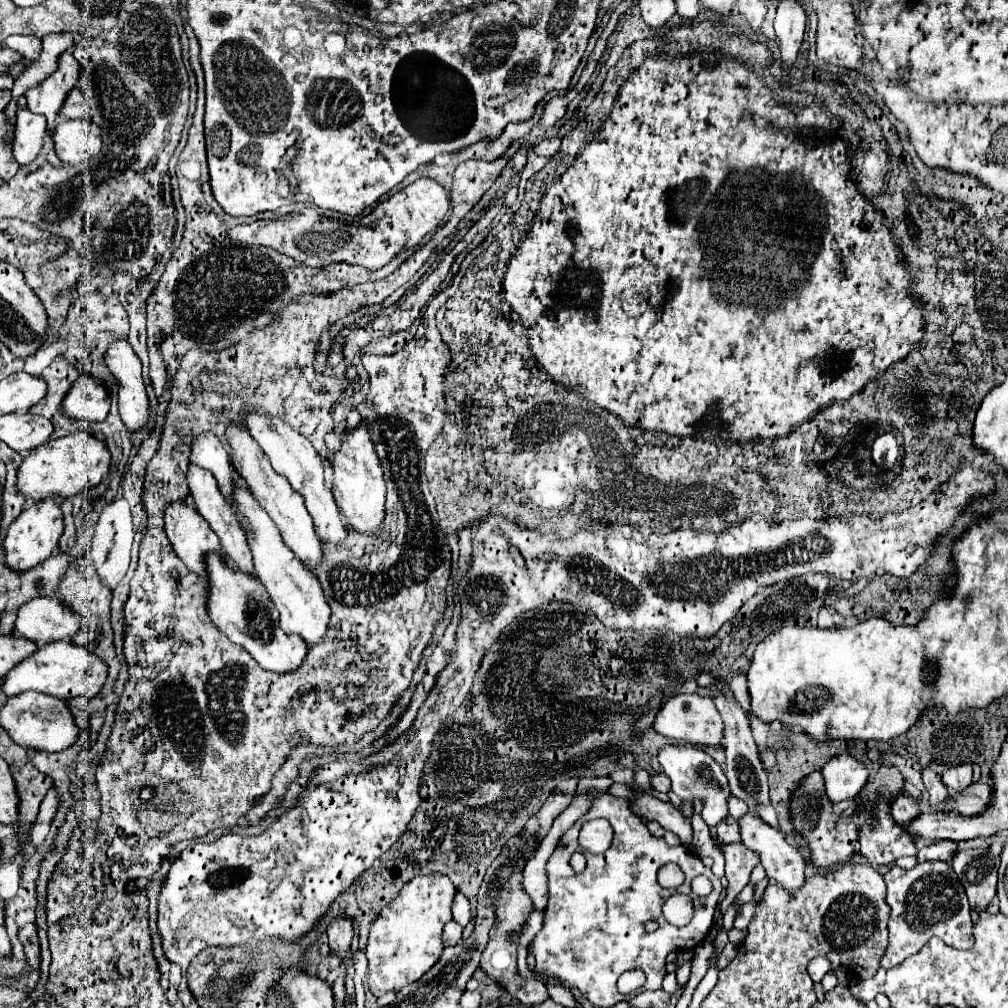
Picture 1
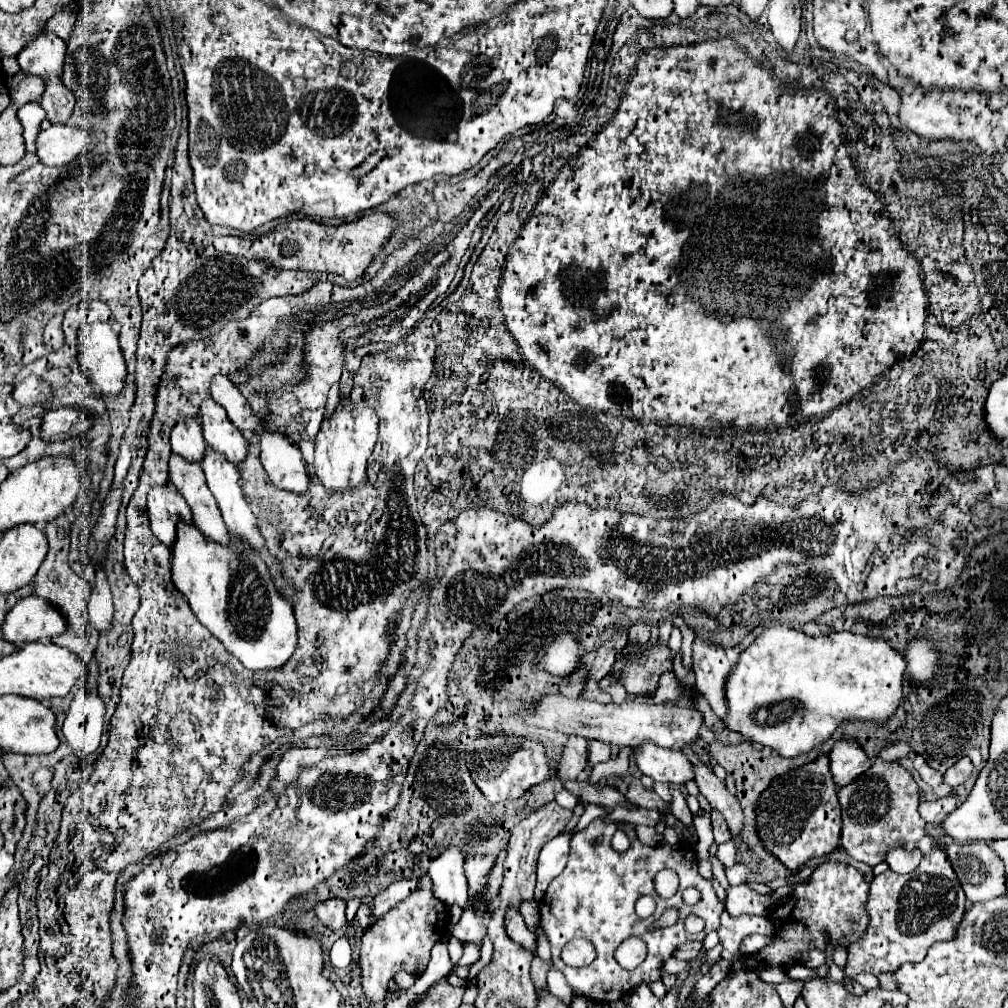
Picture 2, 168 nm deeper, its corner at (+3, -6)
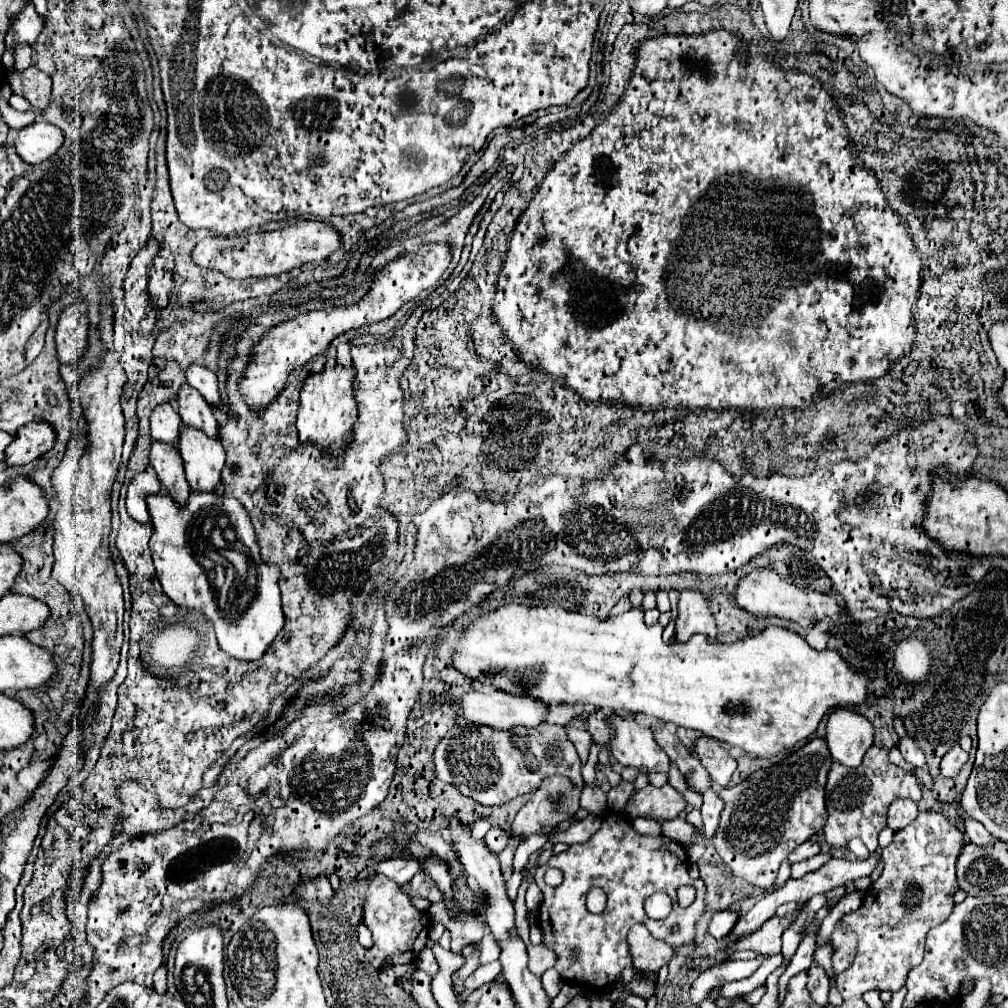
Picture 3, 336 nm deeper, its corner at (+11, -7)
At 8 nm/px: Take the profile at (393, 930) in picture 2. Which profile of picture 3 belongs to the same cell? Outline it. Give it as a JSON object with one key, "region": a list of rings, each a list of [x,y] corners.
{"region":[[[374,873],[368,881],[368,889],[362,905],[362,921],[372,931],[372,937],[374,937],[374,945],[372,949],[366,951],[366,959],[376,969],[414,963],[426,945],[426,937],[430,929],[428,913],[418,911],[412,905],[412,901],[404,895],[400,885],[382,873]]]}

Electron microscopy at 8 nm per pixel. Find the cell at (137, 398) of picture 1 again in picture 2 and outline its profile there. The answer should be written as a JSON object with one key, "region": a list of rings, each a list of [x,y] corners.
{"region":[[[94,322],[78,330],[78,362],[80,370],[102,390],[104,396],[116,398],[126,388],[126,360],[120,348],[118,332],[110,324]]]}

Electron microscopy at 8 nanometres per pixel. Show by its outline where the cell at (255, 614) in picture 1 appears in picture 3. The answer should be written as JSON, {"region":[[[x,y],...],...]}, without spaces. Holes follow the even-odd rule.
{"region":[[[160,491],[156,495],[148,495],[146,503],[154,527],[148,545],[152,551],[156,577],[164,593],[176,605],[196,607],[202,611],[214,625],[220,649],[230,657],[242,661],[260,659],[266,647],[274,641],[274,635],[278,635],[282,629],[284,613],[278,589],[278,567],[262,561],[256,533],[246,509],[236,499],[218,493],[190,493],[186,505],[180,505],[166,491]],[[220,549],[244,549],[244,555],[236,555],[234,551],[220,555]]]}

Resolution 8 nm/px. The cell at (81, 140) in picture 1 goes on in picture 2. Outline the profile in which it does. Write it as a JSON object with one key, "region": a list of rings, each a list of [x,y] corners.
{"region":[[[52,124],[38,134],[38,156],[48,166],[64,166],[76,160],[76,156],[90,146],[90,134],[82,128]]]}

